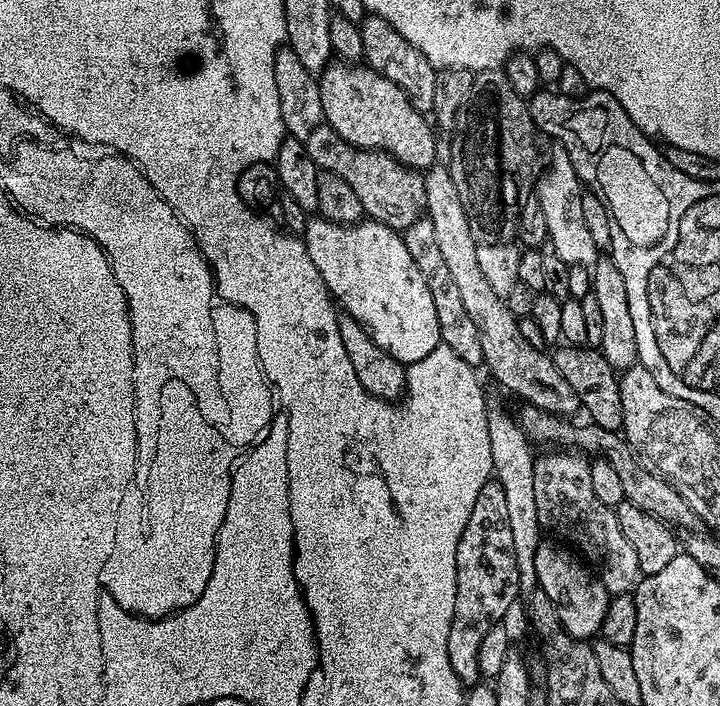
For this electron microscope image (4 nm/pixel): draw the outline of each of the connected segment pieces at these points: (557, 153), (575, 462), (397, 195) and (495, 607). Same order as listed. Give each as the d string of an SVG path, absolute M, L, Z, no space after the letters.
M559 146L553 149L552 161L549 164L547 161L546 167L539 173L534 185L534 197L541 204L542 215L546 218L547 239L562 265L577 264L591 269L598 259L598 251L582 218L581 203L585 189L566 150Z
M571 451L548 452L545 456L536 456L534 499L538 505L540 527L557 532L552 534L571 545L577 553L583 554L599 576L602 586L606 586L612 596L631 593L641 579L638 558L630 542L626 542L626 534L622 534L618 526L615 511L595 497L589 457L579 451Z
M326 122L320 124L304 140L306 154L316 164L317 169L330 174L338 174L353 188L362 202L362 210L369 220L377 220L387 228L403 230L426 212L426 190L423 175L415 168L407 168L386 152L378 152L374 148L355 148L346 142Z
M495 478L478 490L474 510L462 530L456 555L456 593L454 594L454 618L450 622L450 666L458 674L460 683L472 686L481 679L478 670L478 650L486 634L495 624L505 619L516 596L521 595L520 571L514 554L514 538L510 534L510 522L506 507L506 493Z

